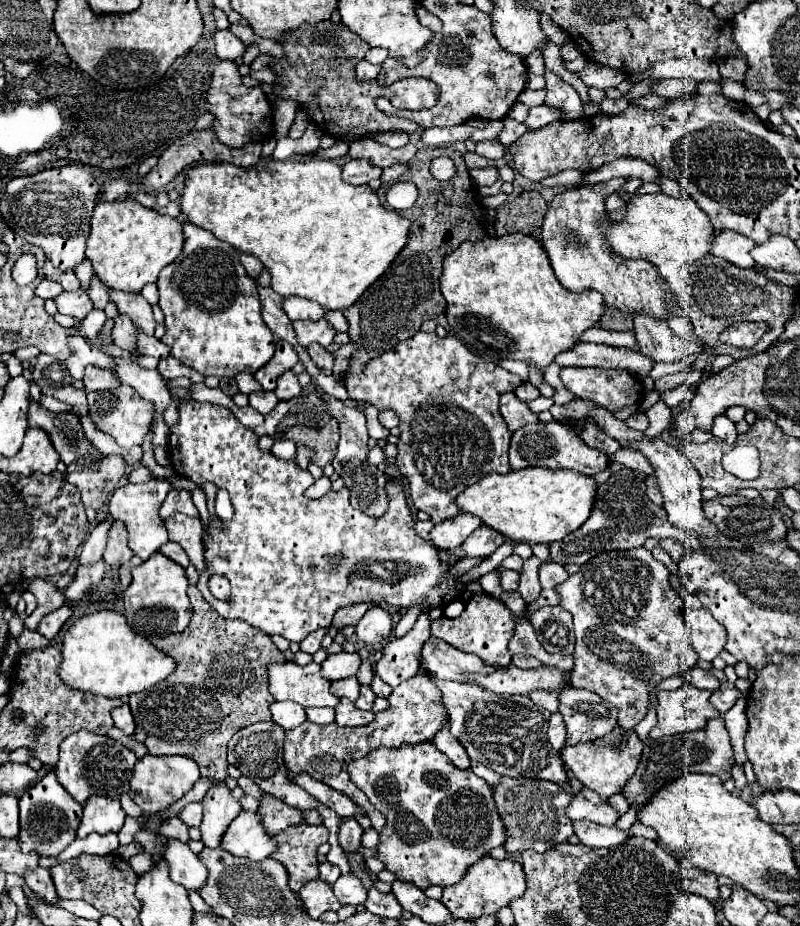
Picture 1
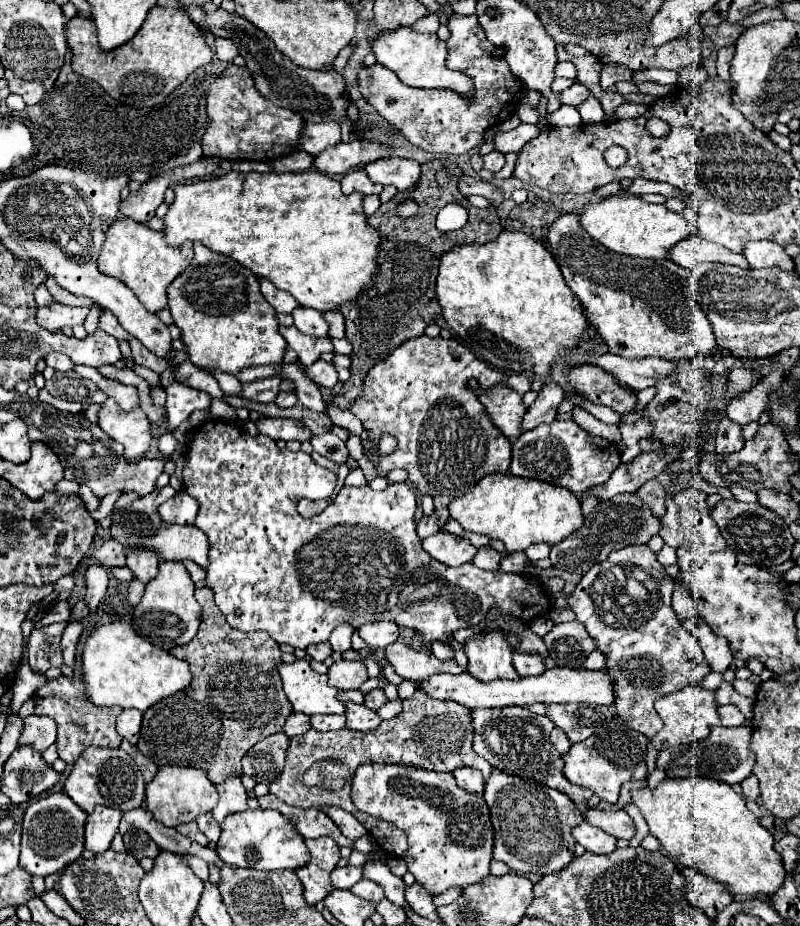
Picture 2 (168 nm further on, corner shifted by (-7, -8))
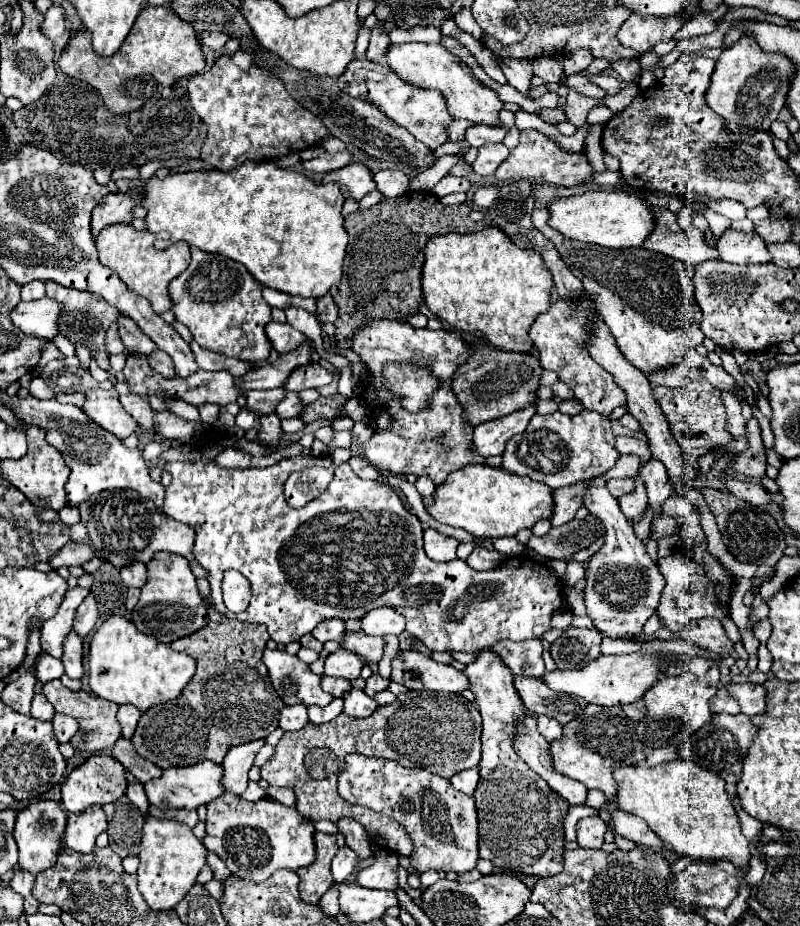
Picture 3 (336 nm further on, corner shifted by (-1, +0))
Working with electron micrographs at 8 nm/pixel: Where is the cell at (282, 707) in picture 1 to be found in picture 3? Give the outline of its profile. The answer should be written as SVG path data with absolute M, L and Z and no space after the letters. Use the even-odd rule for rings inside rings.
M291 705L291 707L285 707L285 709L281 711L279 727L281 727L283 731L299 731L299 729L303 729L307 723L309 723L307 707L303 707L303 705Z

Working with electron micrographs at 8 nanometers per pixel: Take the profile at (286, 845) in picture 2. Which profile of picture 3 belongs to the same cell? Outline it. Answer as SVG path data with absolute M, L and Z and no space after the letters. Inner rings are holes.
M225 793L207 805L203 845L215 853L233 875L251 883L263 883L277 869L297 871L315 861L315 827L303 819L295 807L281 805L273 799L259 799L255 803L243 797Z

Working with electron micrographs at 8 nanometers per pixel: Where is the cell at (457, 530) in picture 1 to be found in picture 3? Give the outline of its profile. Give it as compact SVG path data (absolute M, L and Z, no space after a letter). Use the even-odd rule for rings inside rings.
M435 529L425 531L425 553L433 561L451 561L455 559L459 541L453 537L447 537Z

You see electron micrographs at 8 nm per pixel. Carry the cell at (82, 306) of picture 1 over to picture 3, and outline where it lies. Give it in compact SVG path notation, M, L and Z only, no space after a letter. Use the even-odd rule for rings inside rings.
M43 297L39 301L27 301L27 303L21 301L11 311L11 321L25 335L53 339L59 333L59 325L57 325L59 311L61 305L49 297Z

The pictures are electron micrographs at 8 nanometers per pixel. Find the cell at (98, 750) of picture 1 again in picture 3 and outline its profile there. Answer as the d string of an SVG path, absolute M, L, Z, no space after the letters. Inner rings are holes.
M93 755L83 765L79 765L65 781L63 781L63 807L71 813L83 813L91 805L105 805L119 799L127 789L125 769L123 765L107 755Z

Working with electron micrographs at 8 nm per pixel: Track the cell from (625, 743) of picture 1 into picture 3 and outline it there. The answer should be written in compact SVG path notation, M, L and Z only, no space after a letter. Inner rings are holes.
M587 705L579 719L563 725L563 737L549 743L555 769L569 779L585 783L587 789L601 789L607 799L617 793L613 769L621 765L637 765L645 759L643 743L635 735L635 723L623 715L621 707Z

